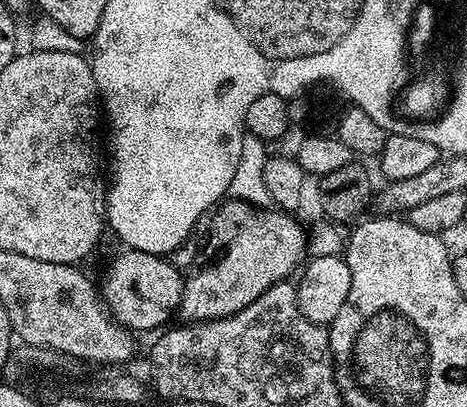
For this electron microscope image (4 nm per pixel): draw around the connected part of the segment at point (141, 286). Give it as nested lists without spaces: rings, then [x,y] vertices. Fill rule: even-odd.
[[[124,249],[121,252],[104,275],[102,302],[108,314],[121,327],[126,327],[133,333],[152,330],[155,332],[163,328],[169,322],[167,319],[179,308],[185,276],[182,271],[180,275],[179,269],[168,263],[172,261],[167,258],[131,249]]]

